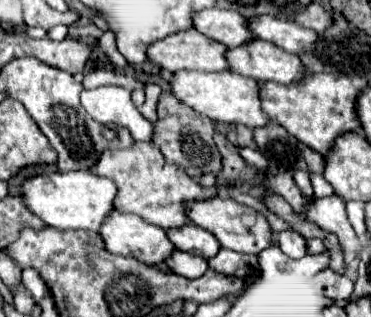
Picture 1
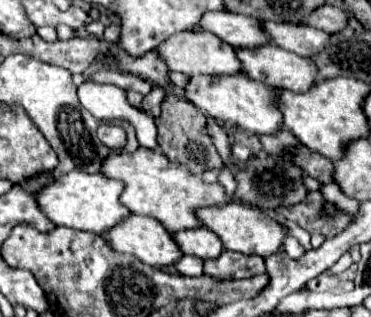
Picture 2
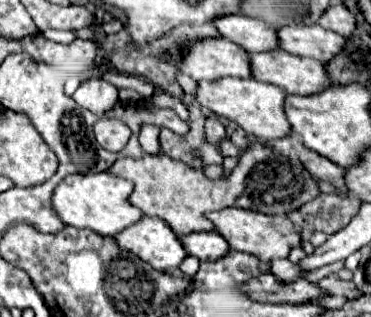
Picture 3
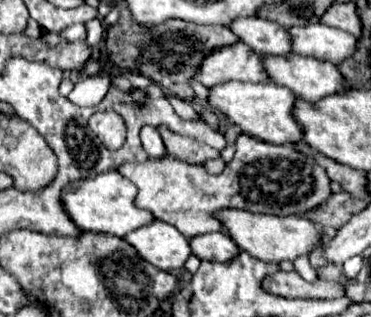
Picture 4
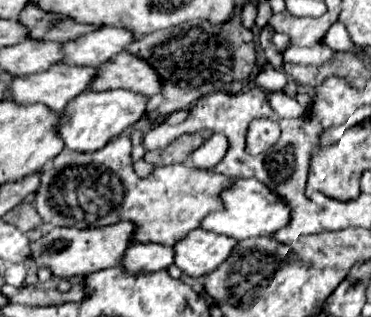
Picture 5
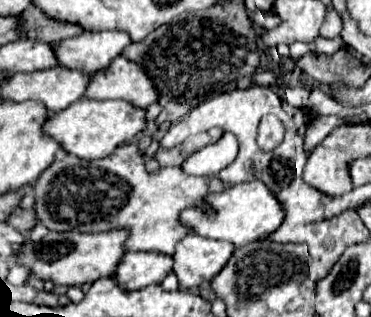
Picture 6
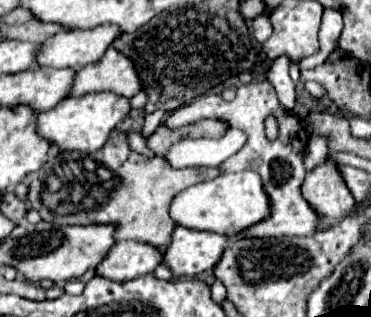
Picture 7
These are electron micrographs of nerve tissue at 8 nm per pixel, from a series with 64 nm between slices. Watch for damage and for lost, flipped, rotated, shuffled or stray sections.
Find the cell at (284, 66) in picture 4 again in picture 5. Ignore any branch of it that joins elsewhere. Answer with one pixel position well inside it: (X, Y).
(57, 88)

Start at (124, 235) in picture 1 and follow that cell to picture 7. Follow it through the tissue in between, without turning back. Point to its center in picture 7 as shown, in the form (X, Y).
(192, 252)

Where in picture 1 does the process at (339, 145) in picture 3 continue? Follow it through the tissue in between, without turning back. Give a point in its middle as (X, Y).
(321, 108)

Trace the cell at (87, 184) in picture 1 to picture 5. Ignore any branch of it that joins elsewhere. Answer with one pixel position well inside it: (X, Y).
(250, 208)

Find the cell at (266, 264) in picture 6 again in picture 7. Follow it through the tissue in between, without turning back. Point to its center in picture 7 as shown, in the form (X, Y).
(268, 279)

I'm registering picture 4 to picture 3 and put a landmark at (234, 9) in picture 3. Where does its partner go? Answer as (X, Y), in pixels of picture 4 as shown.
(240, 10)

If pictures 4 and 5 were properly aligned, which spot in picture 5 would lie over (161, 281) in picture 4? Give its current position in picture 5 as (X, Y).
(210, 287)

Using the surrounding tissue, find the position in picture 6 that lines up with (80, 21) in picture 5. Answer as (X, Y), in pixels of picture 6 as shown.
(89, 19)

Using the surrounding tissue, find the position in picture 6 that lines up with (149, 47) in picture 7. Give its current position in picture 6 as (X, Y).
(152, 57)

